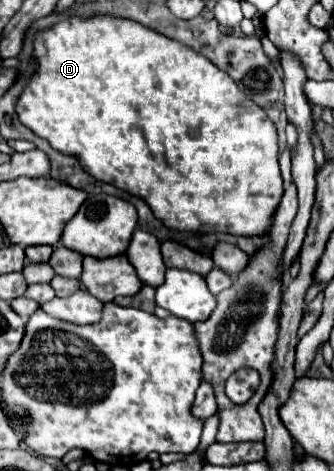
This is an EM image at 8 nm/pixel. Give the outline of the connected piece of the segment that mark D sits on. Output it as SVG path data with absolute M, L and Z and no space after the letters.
M97 16L91 20L81 18L69 18L61 24L55 24L51 30L45 30L37 34L35 38L35 58L37 58L37 72L19 96L17 102L17 114L23 126L33 130L39 138L45 138L57 152L75 156L83 170L87 170L93 178L113 184L115 188L121 188L133 196L139 196L149 204L155 218L161 220L169 230L177 232L193 232L193 234L233 234L233 236L267 236L269 228L273 224L273 216L277 206L281 204L283 196L283 178L279 172L279 144L277 144L277 130L273 122L269 122L269 116L265 110L261 110L253 100L249 100L237 84L213 62L203 58L201 54L195 54L187 46L181 46L179 42L161 36L133 20L121 20L111 16Z

